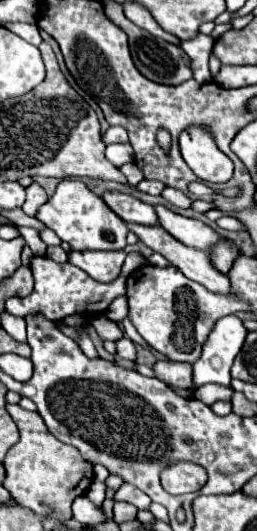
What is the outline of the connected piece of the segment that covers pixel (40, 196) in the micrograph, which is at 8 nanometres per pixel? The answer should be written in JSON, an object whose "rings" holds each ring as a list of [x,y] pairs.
{"rings":[[[34,182],[32,186],[26,188],[26,202],[24,202],[24,206],[22,206],[24,214],[36,216],[36,212],[40,210],[42,204],[46,204],[46,200],[48,200],[48,194],[44,192],[44,188],[42,188],[40,184]]]}

